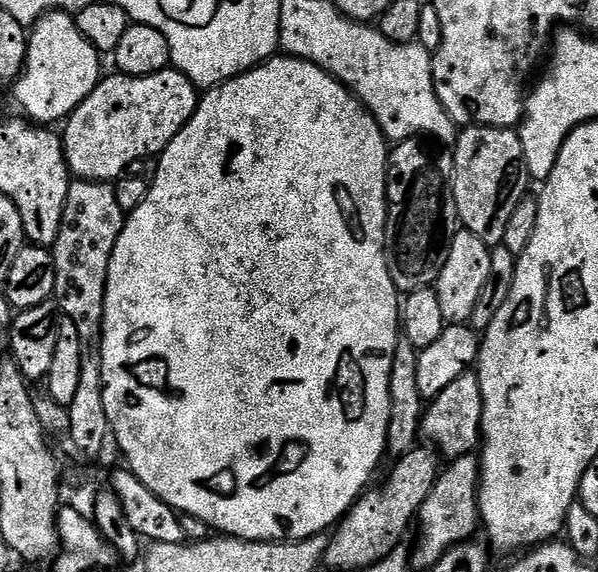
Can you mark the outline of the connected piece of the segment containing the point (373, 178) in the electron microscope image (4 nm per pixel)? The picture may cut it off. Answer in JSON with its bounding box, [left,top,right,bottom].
[101,56,403,544]

